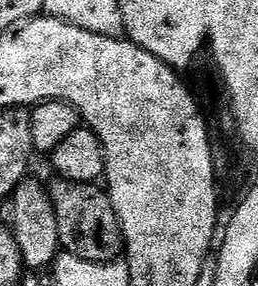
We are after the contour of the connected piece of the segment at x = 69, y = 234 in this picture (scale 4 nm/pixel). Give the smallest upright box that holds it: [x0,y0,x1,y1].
[49,177,124,262]

